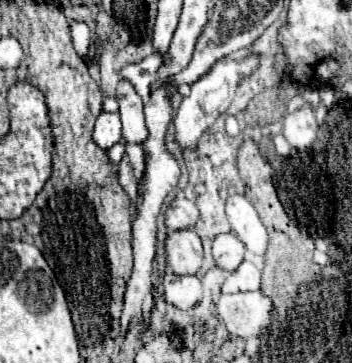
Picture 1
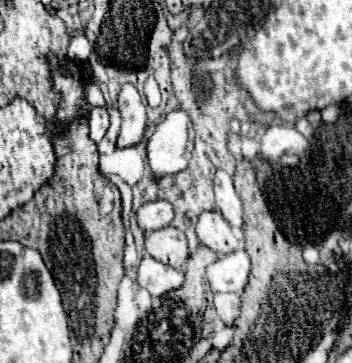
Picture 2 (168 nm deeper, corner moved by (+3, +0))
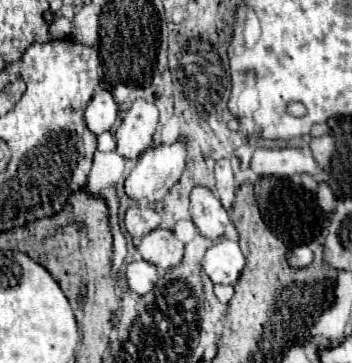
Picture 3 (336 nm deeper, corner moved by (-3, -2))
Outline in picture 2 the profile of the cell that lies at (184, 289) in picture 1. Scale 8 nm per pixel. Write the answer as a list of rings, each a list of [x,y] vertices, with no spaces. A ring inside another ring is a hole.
[[[144,256],[138,266],[138,284],[152,296],[164,296],[184,284],[184,272],[166,266],[152,256]]]

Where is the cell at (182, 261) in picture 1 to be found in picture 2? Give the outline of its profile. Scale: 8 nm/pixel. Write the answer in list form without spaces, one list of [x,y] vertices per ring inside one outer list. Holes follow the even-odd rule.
[[[174,226],[146,234],[146,252],[162,264],[182,270],[188,260],[188,240],[186,234]]]

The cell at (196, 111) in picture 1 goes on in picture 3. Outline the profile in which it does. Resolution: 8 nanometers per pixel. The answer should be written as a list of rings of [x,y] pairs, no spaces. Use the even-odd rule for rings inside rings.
[[[176,140],[172,146],[166,146],[166,144],[154,146],[154,150],[146,150],[138,158],[138,164],[130,172],[130,176],[124,180],[124,192],[138,206],[146,206],[146,204],[158,202],[178,182],[178,178],[182,176],[184,166],[186,166],[186,140]]]

